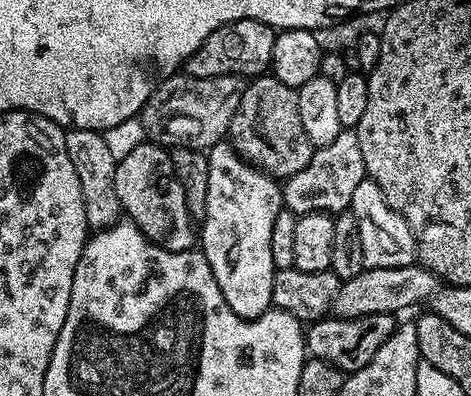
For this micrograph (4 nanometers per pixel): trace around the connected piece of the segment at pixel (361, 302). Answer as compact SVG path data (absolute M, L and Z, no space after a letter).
M419 262L405 267L386 269L385 267L370 267L357 276L341 282L338 297L334 297L331 314L338 319L357 319L363 315L382 313L396 315L407 307L416 307L427 300L438 290L438 276L430 269L420 266Z

